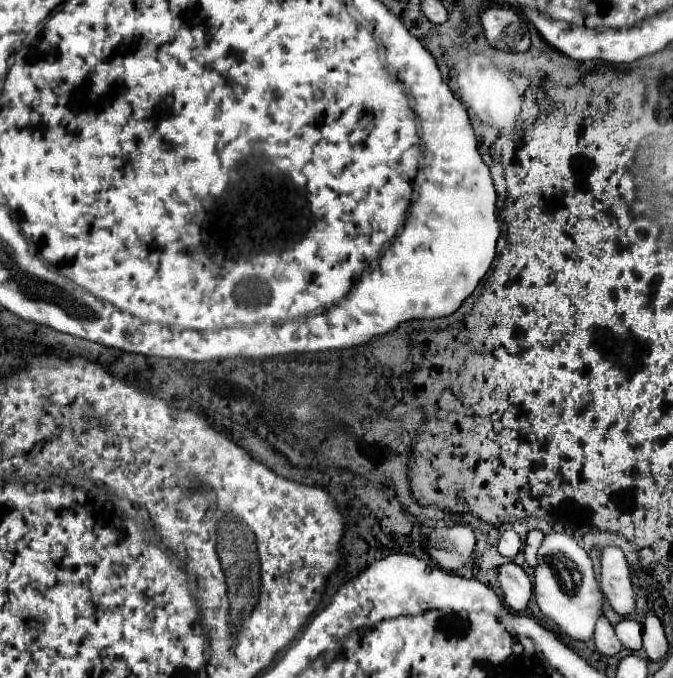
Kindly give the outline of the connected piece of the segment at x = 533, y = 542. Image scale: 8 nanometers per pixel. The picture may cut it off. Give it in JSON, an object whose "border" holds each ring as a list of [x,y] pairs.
{"border":[[[530,531],[528,537],[526,537],[526,543],[524,543],[524,557],[526,557],[526,563],[530,567],[536,567],[538,565],[538,557],[536,557],[536,551],[538,547],[542,545],[542,539],[544,539],[544,533],[542,531]]]}

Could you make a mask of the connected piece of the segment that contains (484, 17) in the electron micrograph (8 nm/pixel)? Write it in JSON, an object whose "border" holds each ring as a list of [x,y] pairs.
{"border":[[[490,7],[480,15],[484,35],[494,49],[524,53],[530,49],[526,21],[510,7]]]}

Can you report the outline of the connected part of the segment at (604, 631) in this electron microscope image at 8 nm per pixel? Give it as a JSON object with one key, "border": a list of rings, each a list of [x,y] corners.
{"border":[[[600,617],[598,623],[596,623],[594,643],[596,643],[596,649],[598,649],[602,655],[608,655],[608,657],[622,651],[622,643],[620,643],[620,639],[616,637],[614,627],[608,623],[606,617]]]}

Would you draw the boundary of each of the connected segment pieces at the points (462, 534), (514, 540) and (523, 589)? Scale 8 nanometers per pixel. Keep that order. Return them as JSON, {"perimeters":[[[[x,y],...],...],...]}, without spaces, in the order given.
{"perimeters":[[[[454,525],[436,529],[430,537],[428,555],[434,565],[440,565],[446,571],[458,571],[466,563],[474,561],[476,537],[468,525]]],[[[504,531],[502,537],[498,539],[496,549],[500,551],[500,555],[514,559],[520,553],[520,549],[522,549],[522,539],[514,531]]],[[[508,563],[500,567],[500,585],[504,591],[504,601],[514,611],[528,609],[528,601],[532,597],[532,583],[522,567],[516,563]]]]}

